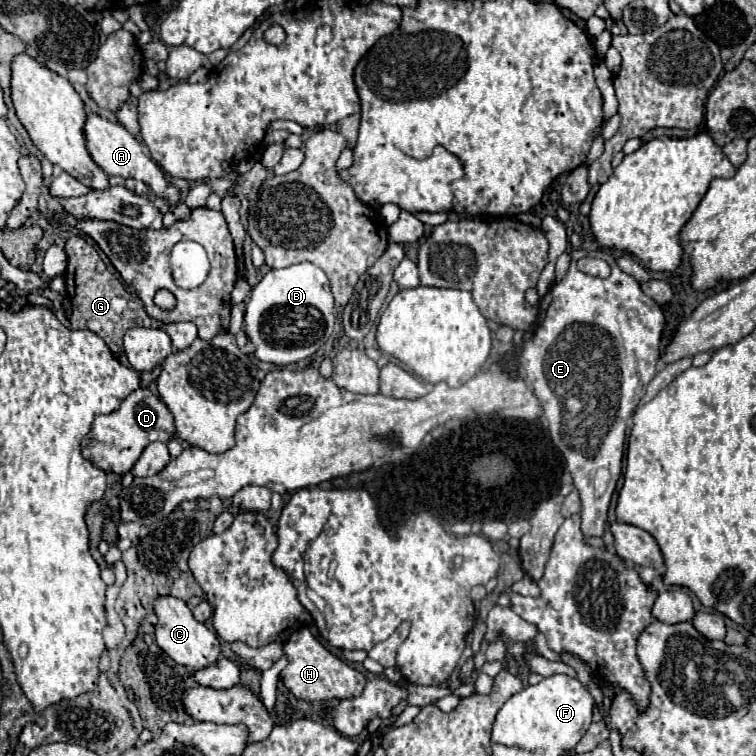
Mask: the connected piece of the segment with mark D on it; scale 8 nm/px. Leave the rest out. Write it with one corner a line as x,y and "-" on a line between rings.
136,389
122,401
118,411
112,411
110,415
98,415
94,419
90,433
84,437
82,443
82,457
106,473
124,475
134,467
148,443
168,441
172,431
174,417
164,401
156,397
150,389

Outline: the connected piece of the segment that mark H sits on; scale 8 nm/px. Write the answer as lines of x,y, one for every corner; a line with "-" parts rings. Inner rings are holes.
300,629
290,635
284,643
284,653
288,657
288,665
280,673
280,681
284,687
296,697
304,701
328,701
328,699
348,699
358,697
366,685
366,677
348,667
344,661
334,657
312,633
310,629

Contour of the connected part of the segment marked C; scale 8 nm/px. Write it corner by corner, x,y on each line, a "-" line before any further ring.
158,597
156,599
156,615
158,615
158,625
156,625
156,643
164,653
168,653
178,665
184,665
192,671
210,667
212,663
218,661
220,657
220,641
214,631
210,631
206,625
198,623
192,617
192,611
186,607
184,601
176,597

